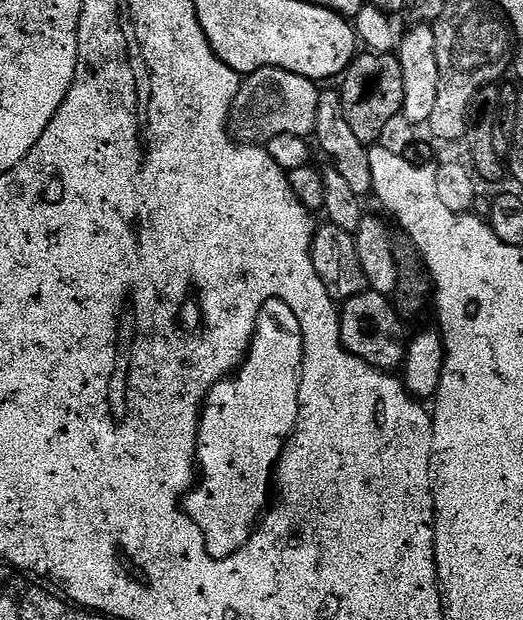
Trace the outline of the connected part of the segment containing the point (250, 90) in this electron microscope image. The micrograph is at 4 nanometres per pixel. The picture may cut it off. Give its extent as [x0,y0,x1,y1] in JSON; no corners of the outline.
[229,66,321,144]

